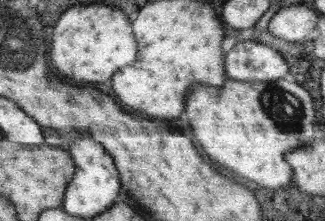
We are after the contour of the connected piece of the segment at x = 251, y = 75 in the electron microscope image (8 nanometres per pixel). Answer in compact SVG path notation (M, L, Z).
M256 40L236 43L224 56L226 78L239 82L282 79L291 68L279 51Z

